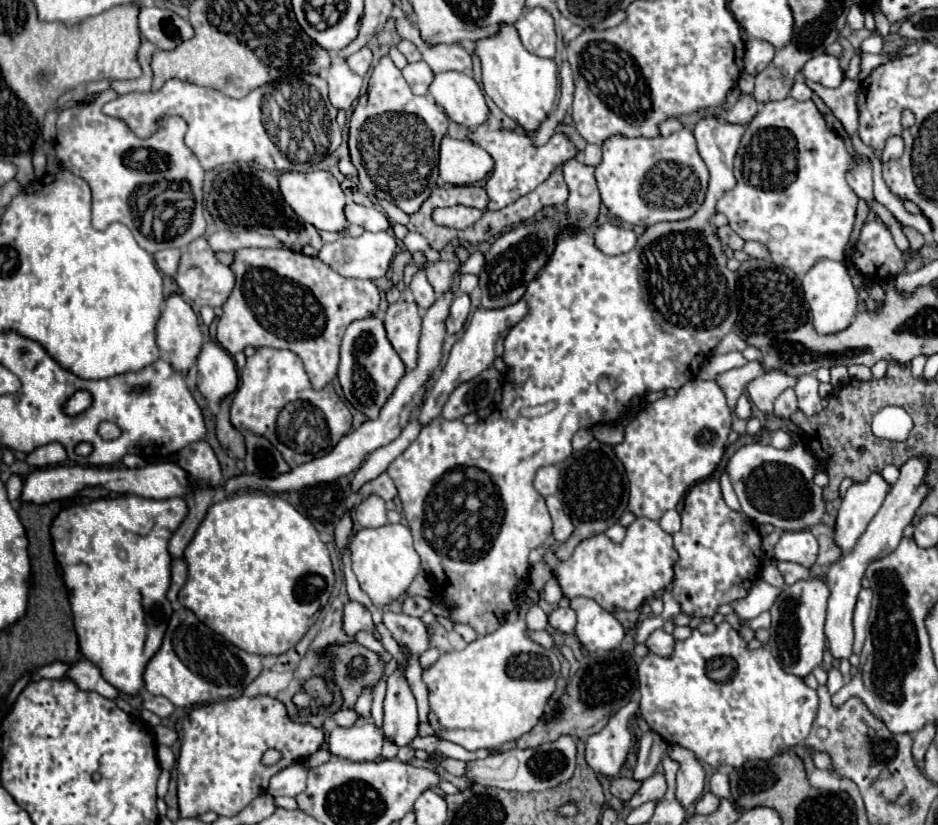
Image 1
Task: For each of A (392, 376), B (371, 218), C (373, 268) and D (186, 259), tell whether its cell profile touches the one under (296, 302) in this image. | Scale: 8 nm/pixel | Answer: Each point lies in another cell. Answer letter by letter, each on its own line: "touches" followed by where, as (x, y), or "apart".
A: touches (342, 338)
B: apart
C: touches (341, 274)
D: touches (234, 284)

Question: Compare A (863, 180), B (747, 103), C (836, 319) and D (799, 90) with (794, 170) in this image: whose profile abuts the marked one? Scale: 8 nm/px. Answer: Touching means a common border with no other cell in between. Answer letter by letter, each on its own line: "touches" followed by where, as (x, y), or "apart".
A: touches (849, 184)
B: touches (754, 116)
C: touches (820, 260)
D: touches (799, 100)

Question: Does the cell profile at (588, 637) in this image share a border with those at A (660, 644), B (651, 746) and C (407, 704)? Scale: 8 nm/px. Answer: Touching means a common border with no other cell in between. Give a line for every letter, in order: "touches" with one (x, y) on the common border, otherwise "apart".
A: apart
B: apart
C: apart

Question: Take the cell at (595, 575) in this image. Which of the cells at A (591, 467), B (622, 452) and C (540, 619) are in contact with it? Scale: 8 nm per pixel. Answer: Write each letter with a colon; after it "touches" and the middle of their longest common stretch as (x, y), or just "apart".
A: touches (575, 546)
B: touches (648, 518)
C: apart

